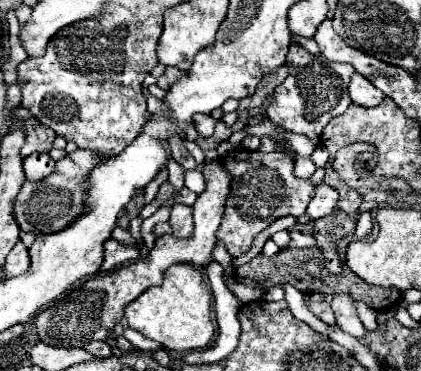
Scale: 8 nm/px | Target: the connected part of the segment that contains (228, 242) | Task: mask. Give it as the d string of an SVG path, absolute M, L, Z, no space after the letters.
M236 147L222 159L222 167L226 167L226 171L232 175L232 185L226 197L224 219L216 237L228 247L228 253L232 257L248 253L256 235L266 227L270 227L276 219L284 215L294 215L294 217L304 215L308 203L312 201L312 195L316 193L316 187L308 179L298 179L294 175L294 161L284 153L260 153Z

